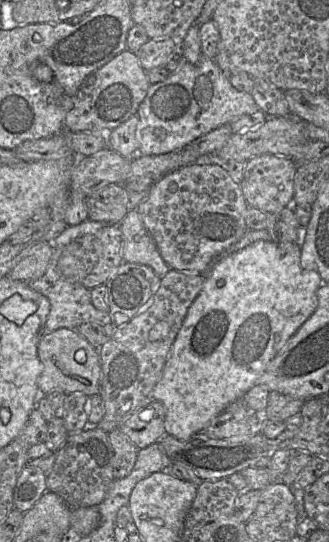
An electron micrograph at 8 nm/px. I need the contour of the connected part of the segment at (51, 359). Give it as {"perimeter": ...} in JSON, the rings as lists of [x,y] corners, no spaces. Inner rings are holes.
{"perimeter":[[[61,328],[45,333],[38,343],[37,352],[43,364],[43,371],[38,379],[41,395],[48,396],[54,391],[60,391],[66,395],[73,392],[83,392],[89,397],[99,394],[102,378],[99,351],[83,338],[77,330]],[[79,349],[83,349],[86,353],[86,362],[83,364],[74,359],[74,355]]]}

